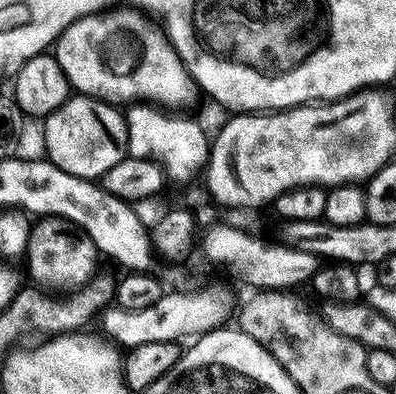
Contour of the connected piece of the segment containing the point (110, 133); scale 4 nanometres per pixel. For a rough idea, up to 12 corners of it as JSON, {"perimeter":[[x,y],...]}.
{"perimeter":[[70,95],[44,117],[45,156],[96,181],[130,151],[114,105]]}

